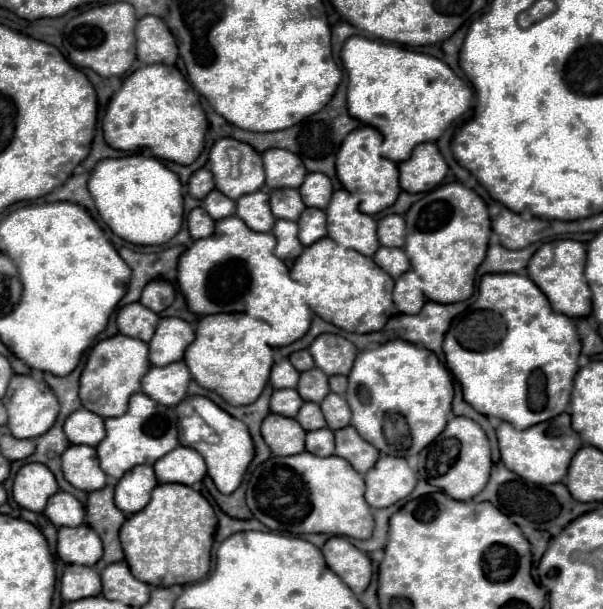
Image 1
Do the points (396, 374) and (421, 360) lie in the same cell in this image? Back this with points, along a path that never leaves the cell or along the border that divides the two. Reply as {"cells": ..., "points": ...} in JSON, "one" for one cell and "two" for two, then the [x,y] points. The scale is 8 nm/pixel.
{"cells":"one","points":[[421,363]]}

